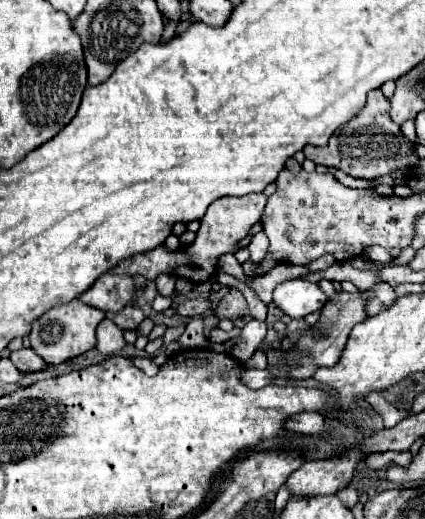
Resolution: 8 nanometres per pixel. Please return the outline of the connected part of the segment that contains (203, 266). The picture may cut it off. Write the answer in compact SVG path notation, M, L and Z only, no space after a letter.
M254 193L250 197L222 197L218 201L214 201L206 215L200 221L200 229L196 233L196 241L192 245L180 247L176 253L168 253L168 249L164 245L156 247L154 251L130 257L126 261L122 261L118 267L114 267L114 273L130 273L130 275L144 275L148 279L156 279L160 273L170 273L170 275L178 275L178 277L186 277L194 283L202 283L208 279L208 261L212 263L212 267L216 267L216 259L222 253L234 253L236 251L236 243L240 239L244 239L250 231L250 227L254 223L260 221L264 207L266 207L268 197L264 193Z

